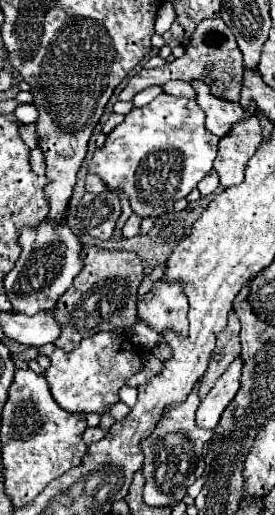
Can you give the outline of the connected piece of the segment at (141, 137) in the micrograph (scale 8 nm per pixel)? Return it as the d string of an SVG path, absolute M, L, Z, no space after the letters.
M163 92L151 104L143 108L133 108L125 116L125 120L107 136L105 146L95 150L89 162L89 174L97 174L113 192L121 188L127 194L133 212L141 218L161 216L163 212L171 212L173 204L185 198L197 186L197 182L201 182L201 178L211 172L213 160L217 156L217 146L219 138L205 130L205 114L197 106L197 102Z

